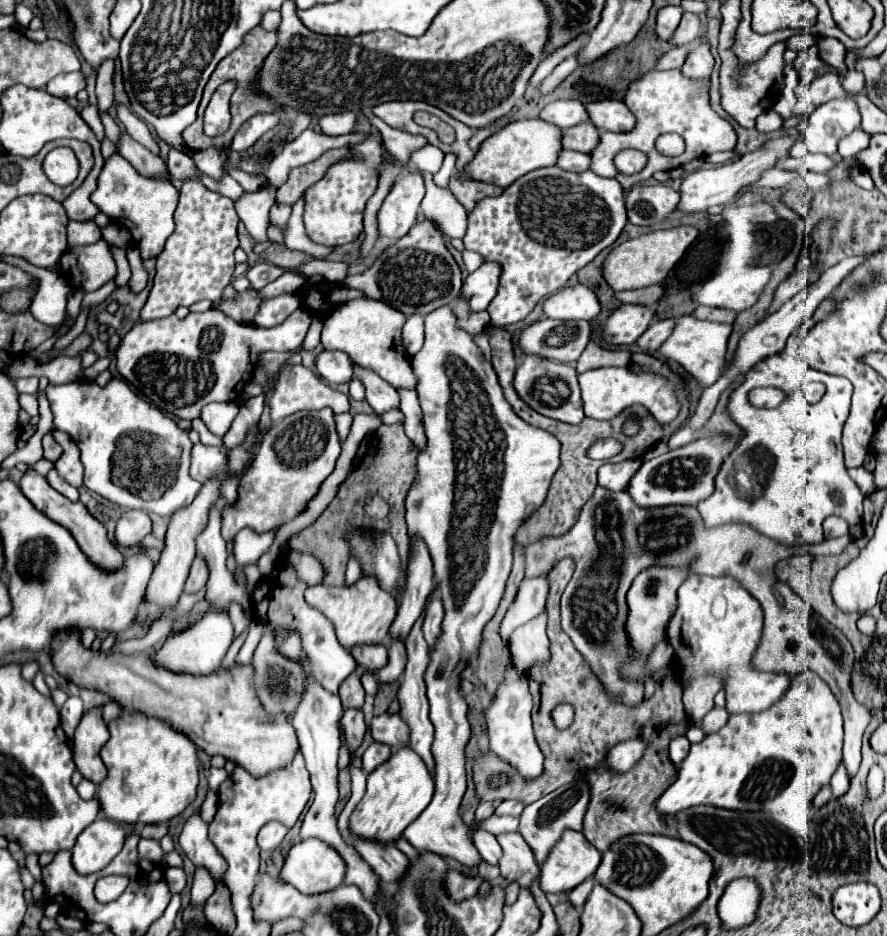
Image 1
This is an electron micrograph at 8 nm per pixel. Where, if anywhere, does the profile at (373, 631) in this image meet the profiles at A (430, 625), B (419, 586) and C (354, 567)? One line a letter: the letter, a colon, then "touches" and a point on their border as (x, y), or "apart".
A: apart
B: touches (393, 619)
C: touches (357, 581)

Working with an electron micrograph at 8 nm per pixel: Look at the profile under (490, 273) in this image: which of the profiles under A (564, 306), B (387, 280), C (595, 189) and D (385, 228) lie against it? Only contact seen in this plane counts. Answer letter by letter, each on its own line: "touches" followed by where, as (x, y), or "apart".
A: apart
B: touches (461, 287)
C: touches (498, 280)
D: apart

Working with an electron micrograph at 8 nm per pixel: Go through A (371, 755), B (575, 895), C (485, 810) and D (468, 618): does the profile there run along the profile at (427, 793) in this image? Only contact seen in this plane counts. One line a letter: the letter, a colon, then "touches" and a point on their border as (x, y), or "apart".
A: touches (381, 763)
B: apart
C: apart
D: touches (426, 806)

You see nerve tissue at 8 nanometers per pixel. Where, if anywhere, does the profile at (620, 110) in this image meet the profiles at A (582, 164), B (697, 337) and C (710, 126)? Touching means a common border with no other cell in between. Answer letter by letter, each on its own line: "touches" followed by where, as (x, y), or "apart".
A: apart
B: apart
C: touches (633, 127)

